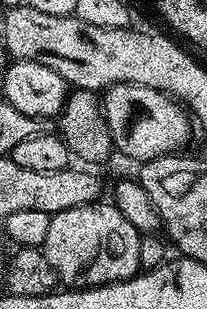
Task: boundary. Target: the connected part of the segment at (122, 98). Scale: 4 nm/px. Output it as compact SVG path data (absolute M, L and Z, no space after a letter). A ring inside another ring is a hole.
M115 84L104 91L103 109L118 155L126 154L137 164L144 164L163 154L175 154L186 149L190 115L170 95L160 90L139 84Z

